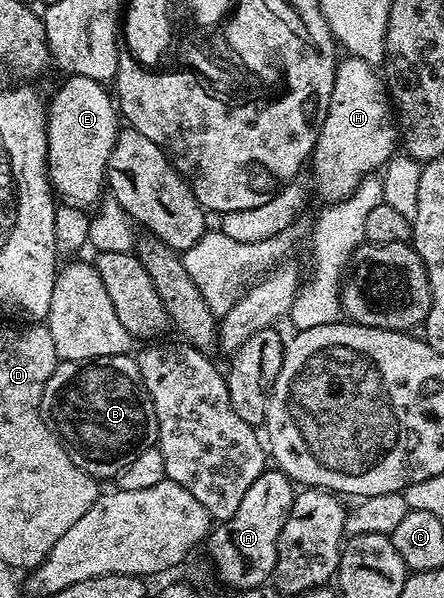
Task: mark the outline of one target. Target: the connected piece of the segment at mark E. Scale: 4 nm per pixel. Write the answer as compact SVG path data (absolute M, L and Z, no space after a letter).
M70 75L64 81L47 103L49 181L66 204L89 209L102 202L101 190L104 192L107 187L109 158L119 130L119 111L114 96L105 92L106 84L78 75Z

